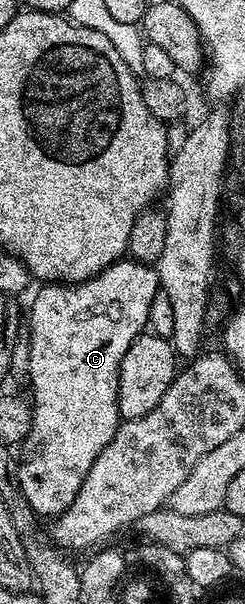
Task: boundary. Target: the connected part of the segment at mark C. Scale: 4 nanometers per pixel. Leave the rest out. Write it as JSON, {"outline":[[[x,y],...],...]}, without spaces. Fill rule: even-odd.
{"outline":[[[122,259],[108,265],[99,275],[95,275],[86,281],[78,281],[76,283],[45,283],[40,286],[41,290],[33,297],[33,306],[28,306],[27,322],[31,333],[31,359],[30,359],[30,386],[34,386],[33,397],[31,396],[31,404],[33,406],[33,418],[31,419],[31,431],[25,437],[23,448],[25,450],[19,453],[17,461],[17,470],[19,471],[19,487],[23,487],[23,495],[27,495],[27,503],[31,503],[31,507],[37,512],[38,518],[56,519],[63,511],[67,511],[67,507],[71,507],[71,503],[75,503],[75,495],[79,495],[79,487],[83,487],[83,479],[87,479],[87,471],[91,471],[91,467],[95,463],[95,459],[99,459],[99,455],[103,451],[103,447],[107,447],[107,443],[111,443],[111,439],[115,435],[117,426],[121,424],[121,412],[119,411],[119,367],[123,355],[127,355],[127,347],[131,347],[131,343],[136,337],[140,337],[146,332],[149,324],[149,312],[151,311],[151,299],[155,299],[158,289],[161,287],[161,280],[157,274],[156,268],[151,265],[145,265],[142,261],[134,261],[132,259]]]}

